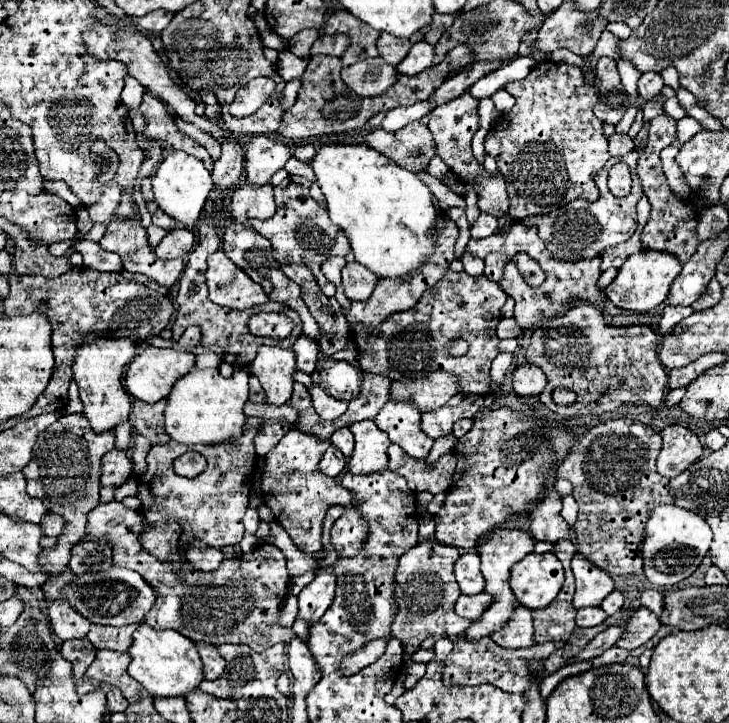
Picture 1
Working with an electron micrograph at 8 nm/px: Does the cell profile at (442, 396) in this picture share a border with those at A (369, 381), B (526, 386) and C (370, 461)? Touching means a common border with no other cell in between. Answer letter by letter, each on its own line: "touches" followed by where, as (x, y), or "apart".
A: touches (389, 390)
B: apart
C: apart

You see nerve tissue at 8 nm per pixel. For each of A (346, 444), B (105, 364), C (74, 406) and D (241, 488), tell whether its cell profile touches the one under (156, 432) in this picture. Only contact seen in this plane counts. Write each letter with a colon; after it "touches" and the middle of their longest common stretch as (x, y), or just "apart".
A: apart
B: touches (131, 408)
C: apart
D: touches (161, 443)

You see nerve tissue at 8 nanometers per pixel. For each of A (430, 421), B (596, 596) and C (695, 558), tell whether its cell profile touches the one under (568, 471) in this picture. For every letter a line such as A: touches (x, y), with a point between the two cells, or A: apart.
A: apart
B: touches (595, 564)
C: touches (643, 533)

